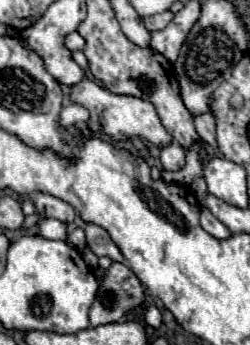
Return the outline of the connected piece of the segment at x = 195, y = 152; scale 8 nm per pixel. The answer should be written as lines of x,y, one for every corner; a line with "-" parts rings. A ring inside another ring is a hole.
192,145
188,149
188,155
186,155
186,167
176,171
176,173
168,173
162,171
162,179
166,183
176,183
176,185
190,185
200,173
202,173
202,145

